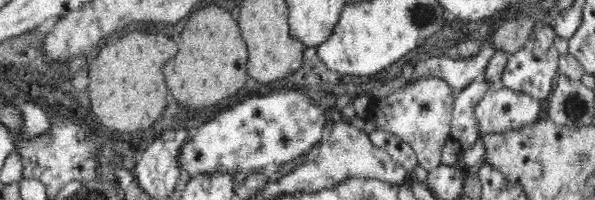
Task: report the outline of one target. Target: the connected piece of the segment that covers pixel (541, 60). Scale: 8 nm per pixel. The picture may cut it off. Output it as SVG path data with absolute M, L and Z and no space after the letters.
M541 23L534 26L532 34L530 34L524 46L515 54L509 56L502 76L502 86L534 95L546 105L547 98L553 87L553 81L558 74L559 55L554 45L555 36L553 27Z

